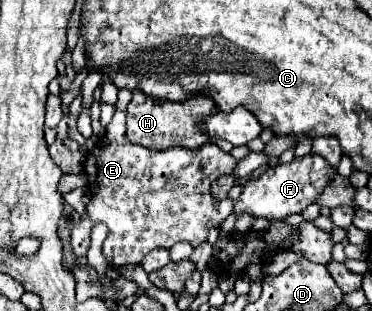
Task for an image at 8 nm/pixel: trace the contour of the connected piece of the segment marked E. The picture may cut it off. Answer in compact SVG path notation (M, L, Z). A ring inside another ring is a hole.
M115 110L113 120L105 128L105 136L85 160L91 202L87 204L87 218L81 218L71 230L73 252L77 256L87 254L89 232L95 222L103 222L109 230L103 242L103 254L115 268L141 264L153 248L171 248L179 240L197 246L207 240L209 224L219 226L233 212L233 200L217 201L209 188L213 180L233 174L235 168L237 160L211 142L193 150L151 150L133 144L125 134L125 112Z

